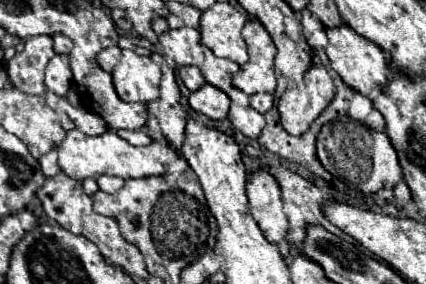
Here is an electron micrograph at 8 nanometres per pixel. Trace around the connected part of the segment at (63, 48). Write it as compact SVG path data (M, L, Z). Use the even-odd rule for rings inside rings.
M54 34L52 40L54 40L54 52L56 52L56 54L68 54L68 52L72 50L72 40L66 38L66 36Z

